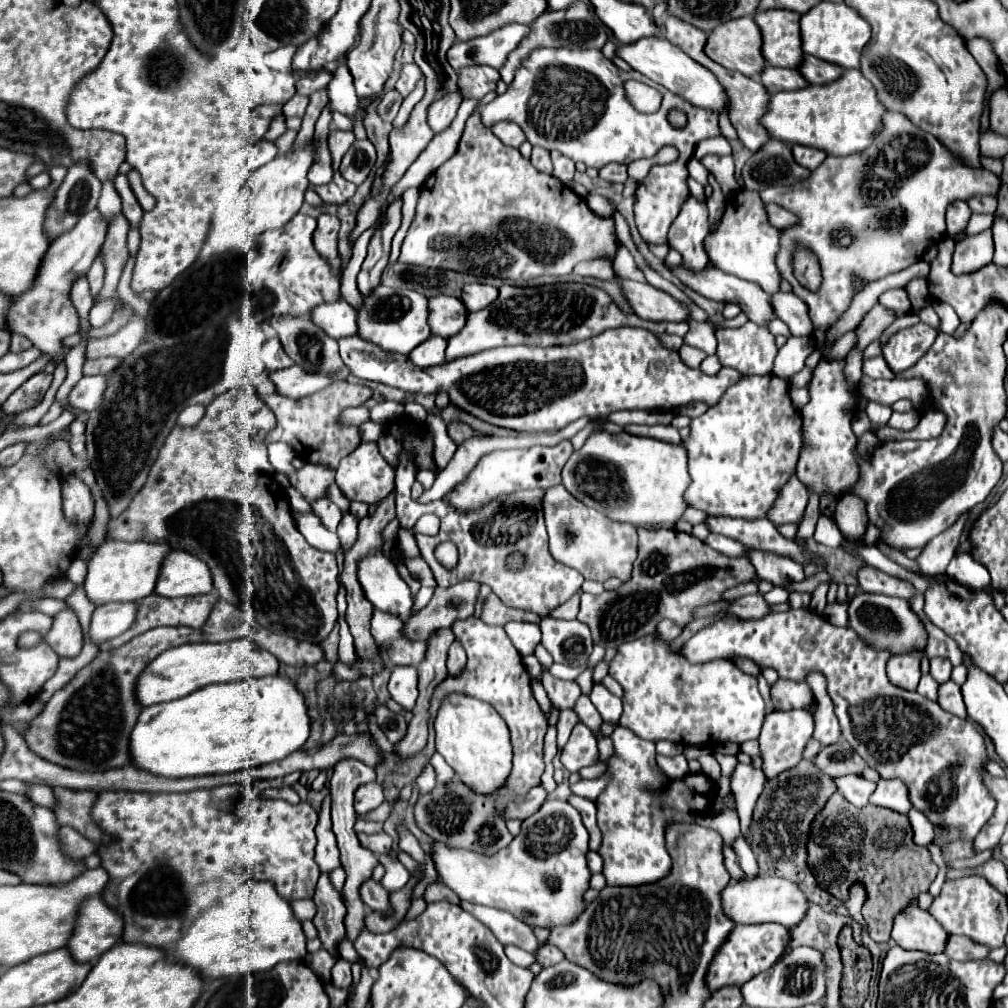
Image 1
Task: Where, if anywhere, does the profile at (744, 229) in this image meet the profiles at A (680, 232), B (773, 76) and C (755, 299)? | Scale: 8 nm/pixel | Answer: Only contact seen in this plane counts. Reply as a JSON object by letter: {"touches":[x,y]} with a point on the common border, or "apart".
{"A":{"touches":[705,249]},"B":"apart","C":{"touches":[740,278]}}

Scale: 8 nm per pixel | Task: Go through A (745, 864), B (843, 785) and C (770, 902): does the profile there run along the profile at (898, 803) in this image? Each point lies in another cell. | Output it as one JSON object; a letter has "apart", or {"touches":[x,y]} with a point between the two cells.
{"A":"apart","B":{"touches":[871,793]},"C":"apart"}

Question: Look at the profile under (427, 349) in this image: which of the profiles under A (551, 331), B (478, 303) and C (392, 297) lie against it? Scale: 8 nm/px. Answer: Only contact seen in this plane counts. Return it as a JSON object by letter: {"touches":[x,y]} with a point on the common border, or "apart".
{"A":{"touches":[445,350]},"B":"apart","C":{"touches":[419,344]}}

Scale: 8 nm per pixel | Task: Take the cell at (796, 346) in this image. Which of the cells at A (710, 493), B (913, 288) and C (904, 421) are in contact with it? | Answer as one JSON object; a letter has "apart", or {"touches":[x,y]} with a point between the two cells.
{"A":{"touches":[780,377]},"B":"apart","C":"apart"}

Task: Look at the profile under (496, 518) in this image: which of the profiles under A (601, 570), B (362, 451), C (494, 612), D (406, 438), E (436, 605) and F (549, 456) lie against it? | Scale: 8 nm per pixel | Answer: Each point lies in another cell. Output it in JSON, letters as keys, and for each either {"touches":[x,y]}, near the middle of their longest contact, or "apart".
{"A":{"touches":[548,543]},"B":{"touches":[394,480]},"C":{"touches":[513,607]},"D":{"touches":[411,461]},"E":{"touches":[458,582]},"F":{"touches":[489,501]}}

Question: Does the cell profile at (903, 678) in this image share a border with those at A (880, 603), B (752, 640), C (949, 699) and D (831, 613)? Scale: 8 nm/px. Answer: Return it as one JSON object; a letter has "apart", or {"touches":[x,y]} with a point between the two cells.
{"A":{"touches":[906,653]},"B":{"touches":[891,681]},"C":"apart","D":"apart"}

